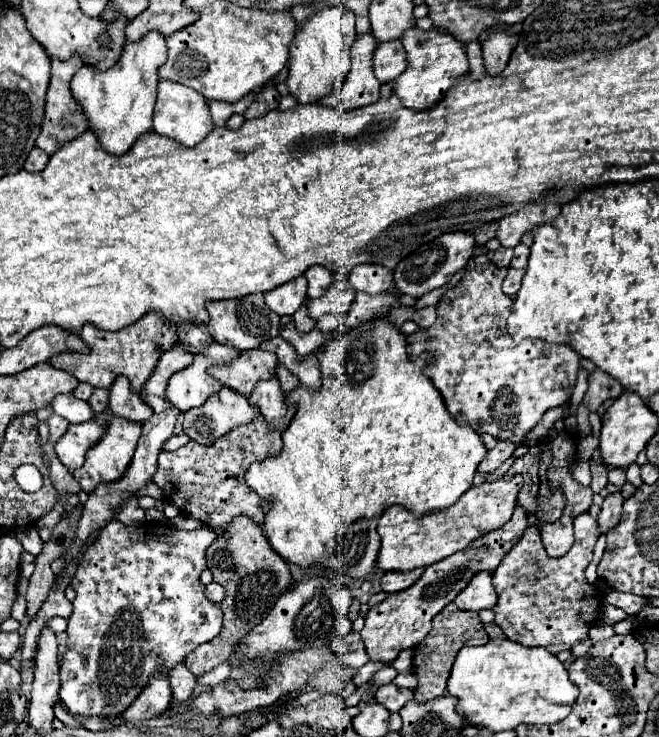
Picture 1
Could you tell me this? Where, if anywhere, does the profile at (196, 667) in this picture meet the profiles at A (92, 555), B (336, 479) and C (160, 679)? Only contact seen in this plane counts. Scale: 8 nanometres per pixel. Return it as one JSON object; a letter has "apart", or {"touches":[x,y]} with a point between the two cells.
{"A":{"touches":[214,636]},"B":{"touches":[272,546]},"C":"apart"}

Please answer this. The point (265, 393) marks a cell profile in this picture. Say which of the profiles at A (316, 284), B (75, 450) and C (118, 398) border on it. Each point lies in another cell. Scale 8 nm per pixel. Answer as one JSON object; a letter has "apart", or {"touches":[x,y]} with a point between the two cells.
{"A":"apart","B":"apart","C":"apart"}

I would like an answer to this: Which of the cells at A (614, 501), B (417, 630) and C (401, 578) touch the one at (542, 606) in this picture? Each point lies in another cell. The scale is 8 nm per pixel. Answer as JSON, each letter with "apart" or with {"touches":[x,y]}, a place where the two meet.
{"A":{"touches":[598,525]},"B":{"touches":[510,548]},"C":"apart"}

